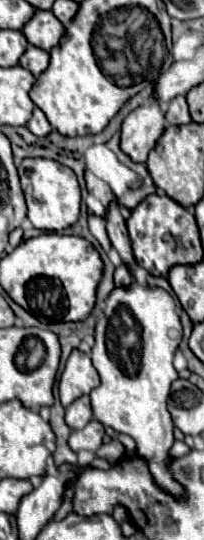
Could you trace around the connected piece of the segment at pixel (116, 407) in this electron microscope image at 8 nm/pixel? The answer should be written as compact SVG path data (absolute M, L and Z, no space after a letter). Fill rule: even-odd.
M131 283L127 287L113 287L105 301L105 315L95 325L95 345L93 345L93 365L101 377L101 385L91 391L91 407L97 421L101 421L105 427L115 429L117 433L127 433L137 443L137 455L147 461L149 473L159 489L165 493L183 499L187 497L185 487L173 477L169 471L169 465L173 457L169 455L169 449L173 447L173 421L167 411L167 399L171 391L171 383L177 379L177 371L173 367L173 353L181 343L181 321L175 311L173 297L161 289L161 287L143 287L139 283ZM115 353L135 353L135 371L129 373L115 357Z

